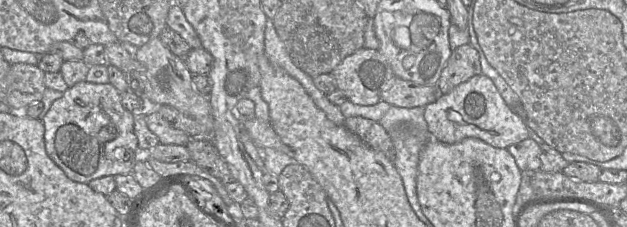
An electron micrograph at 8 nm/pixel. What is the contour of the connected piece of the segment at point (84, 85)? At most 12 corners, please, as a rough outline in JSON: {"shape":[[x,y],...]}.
{"shape":[[81,81],[43,118],[45,150],[73,181],[132,174],[133,113]]}

